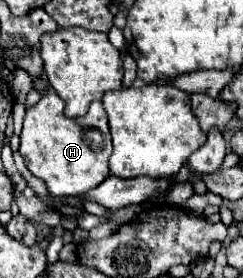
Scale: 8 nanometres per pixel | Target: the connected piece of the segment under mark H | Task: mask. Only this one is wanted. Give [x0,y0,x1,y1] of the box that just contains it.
[20,92,112,196]

